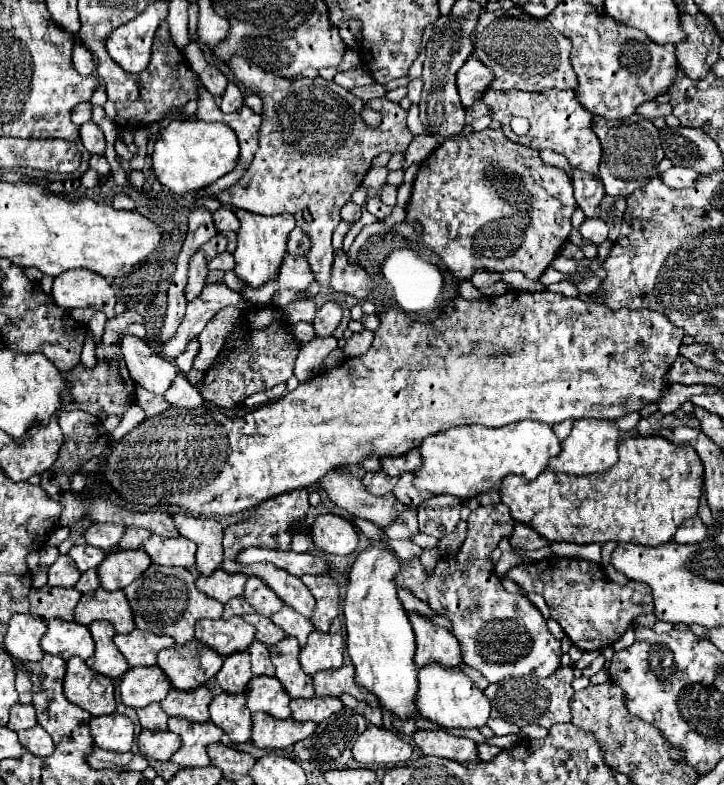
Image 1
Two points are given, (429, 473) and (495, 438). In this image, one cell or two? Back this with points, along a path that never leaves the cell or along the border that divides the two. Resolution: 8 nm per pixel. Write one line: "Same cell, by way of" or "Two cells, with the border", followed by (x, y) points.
Same cell, by way of (432, 464)

